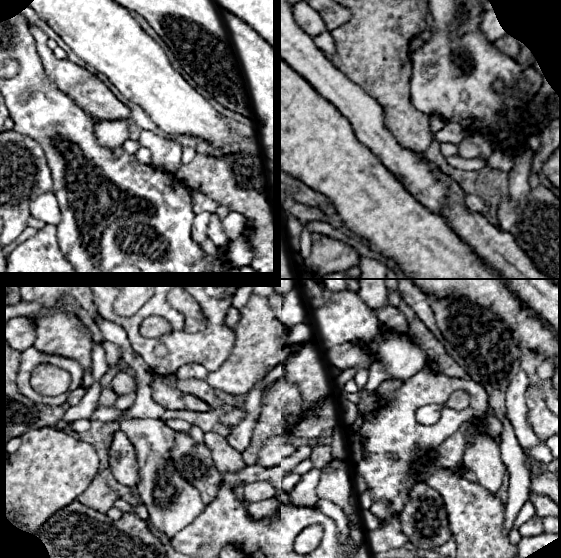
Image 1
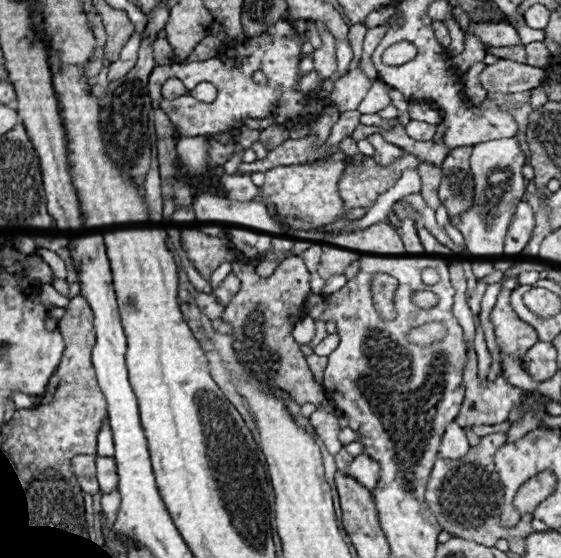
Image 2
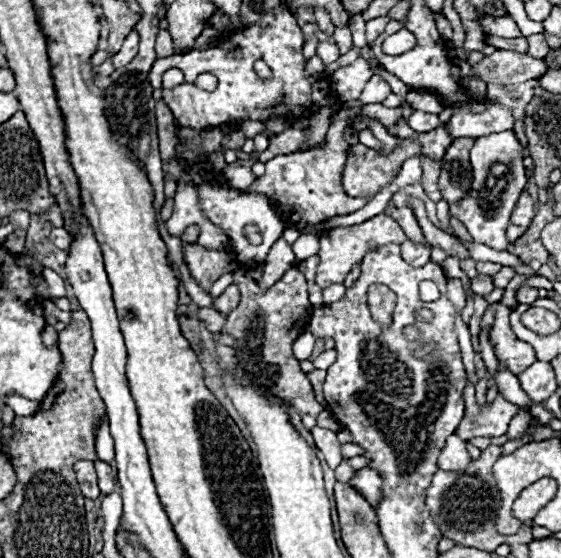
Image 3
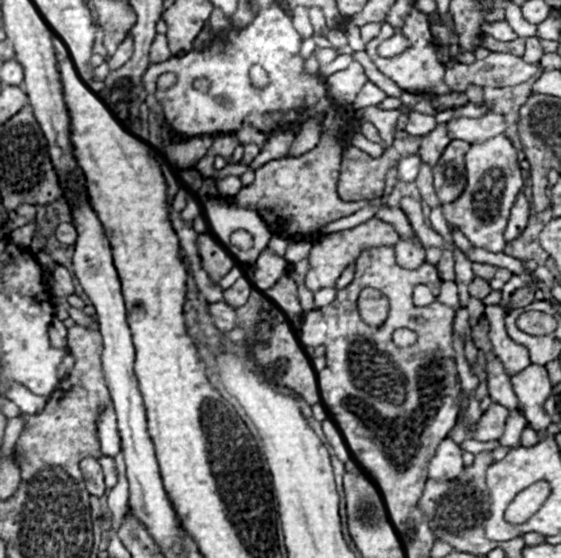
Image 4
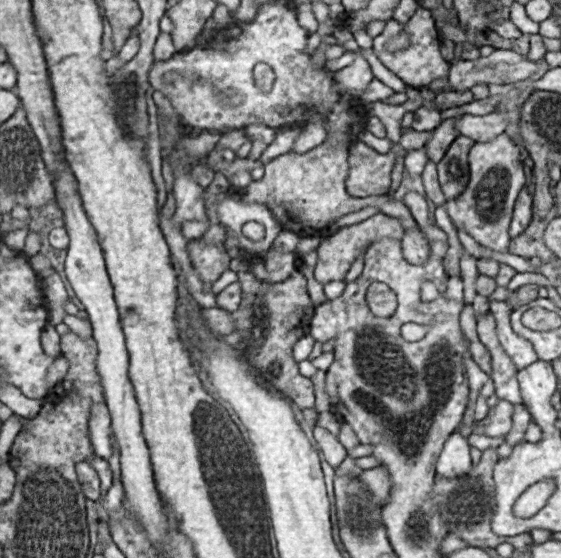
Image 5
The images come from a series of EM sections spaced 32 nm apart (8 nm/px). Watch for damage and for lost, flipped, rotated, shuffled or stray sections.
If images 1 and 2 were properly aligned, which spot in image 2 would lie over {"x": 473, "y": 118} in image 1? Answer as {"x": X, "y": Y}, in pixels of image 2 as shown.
{"x": 24, "y": 298}

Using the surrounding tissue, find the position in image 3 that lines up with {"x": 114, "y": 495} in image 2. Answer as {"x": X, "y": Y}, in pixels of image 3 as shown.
{"x": 114, "y": 501}

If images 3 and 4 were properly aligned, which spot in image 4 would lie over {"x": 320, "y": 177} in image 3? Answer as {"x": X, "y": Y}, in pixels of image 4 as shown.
{"x": 312, "y": 182}

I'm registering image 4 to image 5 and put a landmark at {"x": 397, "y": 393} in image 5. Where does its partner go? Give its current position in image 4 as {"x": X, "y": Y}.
{"x": 388, "y": 399}

